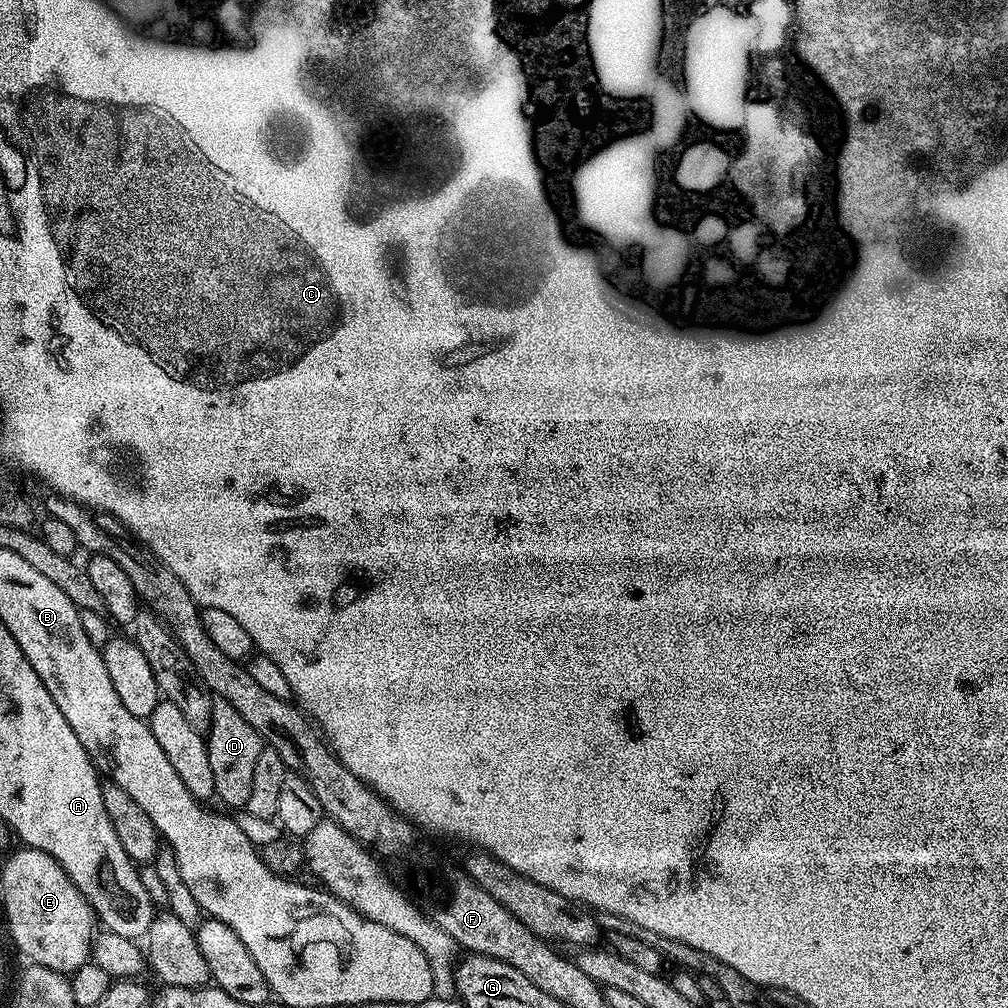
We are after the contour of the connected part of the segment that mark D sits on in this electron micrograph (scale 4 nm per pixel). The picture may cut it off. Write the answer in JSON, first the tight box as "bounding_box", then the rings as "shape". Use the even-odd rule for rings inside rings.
{"bounding_box":[206,698,266,809],"shape":[[[216,698],[212,701],[212,727],[206,734],[210,771],[214,774],[215,799],[221,800],[228,808],[247,809],[250,802],[250,789],[254,779],[254,765],[258,762],[258,754],[266,747],[258,730],[230,706],[230,702]]]}

